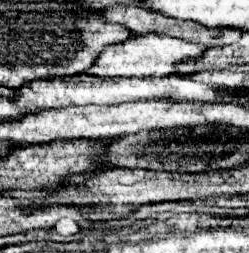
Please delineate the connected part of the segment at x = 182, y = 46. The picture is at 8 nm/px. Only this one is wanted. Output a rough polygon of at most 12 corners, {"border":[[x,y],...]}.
{"border":[[145,34],[107,46],[85,74],[171,76],[207,46]]}

